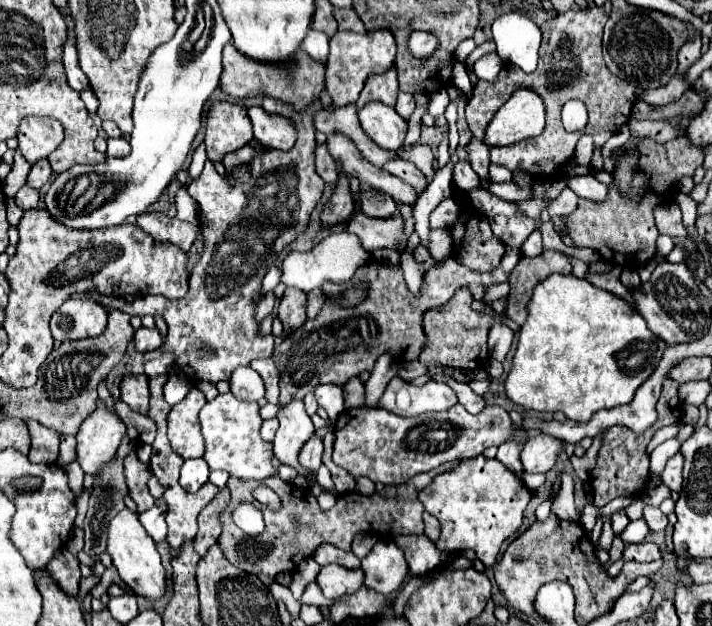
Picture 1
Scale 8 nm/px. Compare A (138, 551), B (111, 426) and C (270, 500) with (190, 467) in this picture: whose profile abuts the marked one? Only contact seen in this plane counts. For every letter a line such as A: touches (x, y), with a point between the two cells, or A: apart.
A: apart
B: apart
C: apart

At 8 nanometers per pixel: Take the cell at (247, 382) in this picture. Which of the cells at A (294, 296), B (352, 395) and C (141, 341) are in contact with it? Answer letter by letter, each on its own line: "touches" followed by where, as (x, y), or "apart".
A: apart
B: apart
C: apart

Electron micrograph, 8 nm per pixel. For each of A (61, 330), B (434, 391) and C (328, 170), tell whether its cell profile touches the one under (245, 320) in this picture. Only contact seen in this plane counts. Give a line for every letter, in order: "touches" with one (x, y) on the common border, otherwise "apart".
A: touches (100, 304)
B: apart
C: touches (314, 166)

